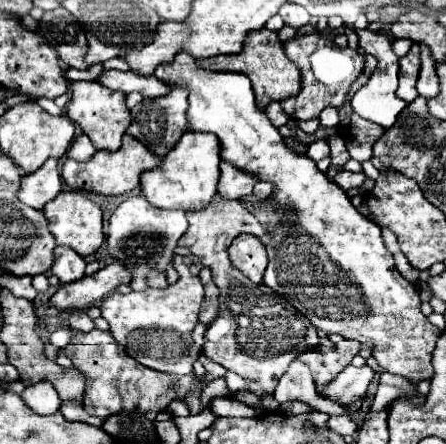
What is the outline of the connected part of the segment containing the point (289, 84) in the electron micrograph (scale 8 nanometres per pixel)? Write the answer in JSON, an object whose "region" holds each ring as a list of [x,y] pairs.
{"region":[[[266,28],[250,32],[246,36],[242,52],[238,52],[238,54],[220,54],[214,58],[198,58],[196,62],[200,68],[206,68],[206,70],[230,70],[230,72],[246,74],[252,80],[252,88],[254,88],[256,102],[260,108],[266,108],[272,100],[282,100],[282,98],[294,96],[302,88],[300,70],[294,66],[294,62],[290,62],[286,58],[282,42],[278,40],[278,34],[272,30],[266,30]]]}

